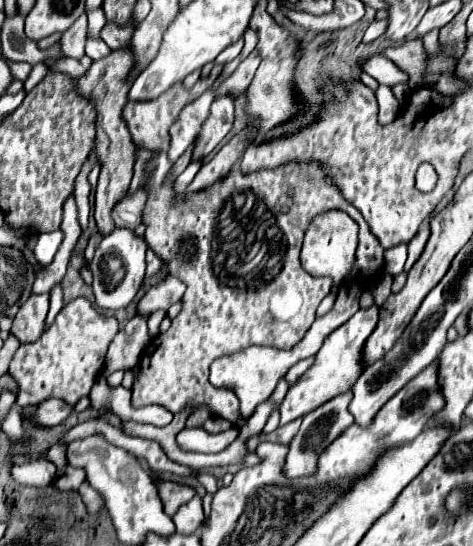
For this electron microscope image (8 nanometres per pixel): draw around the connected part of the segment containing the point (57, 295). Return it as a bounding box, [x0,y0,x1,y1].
[47,283,63,327]

